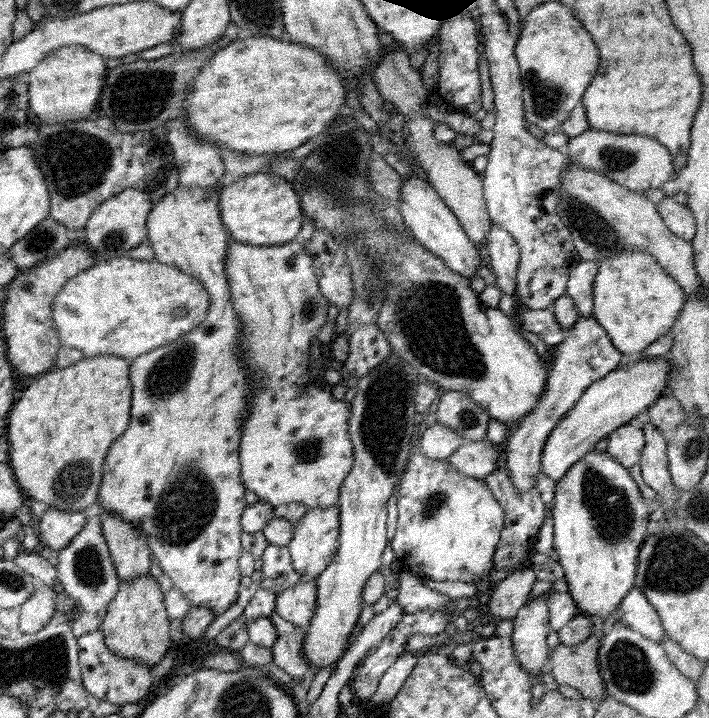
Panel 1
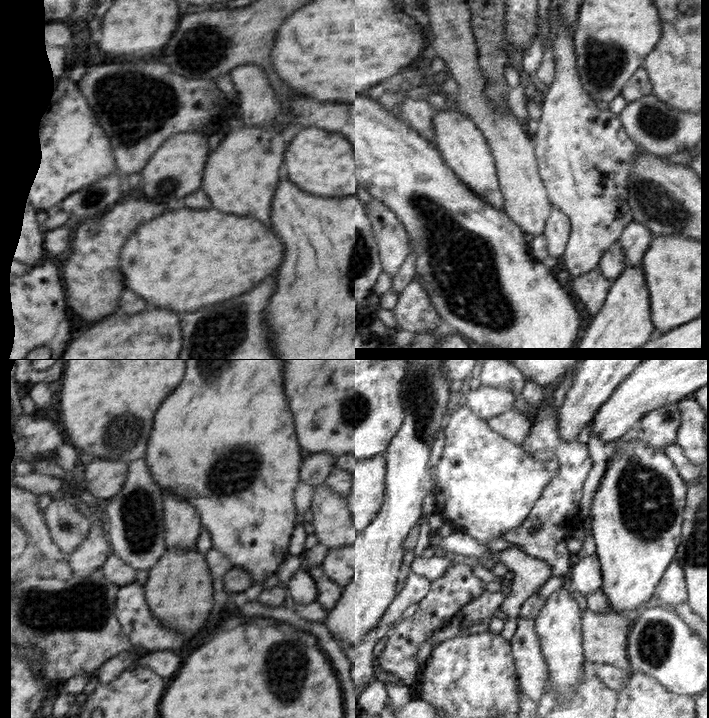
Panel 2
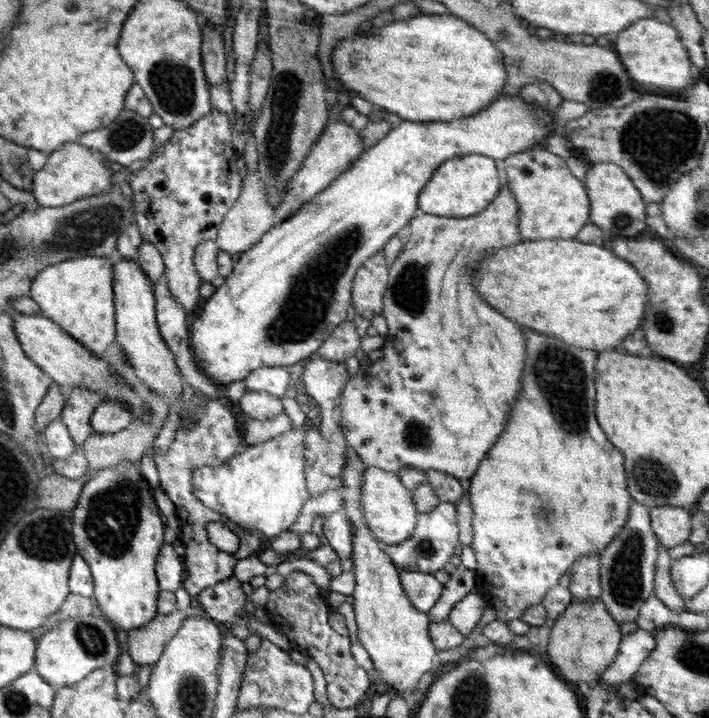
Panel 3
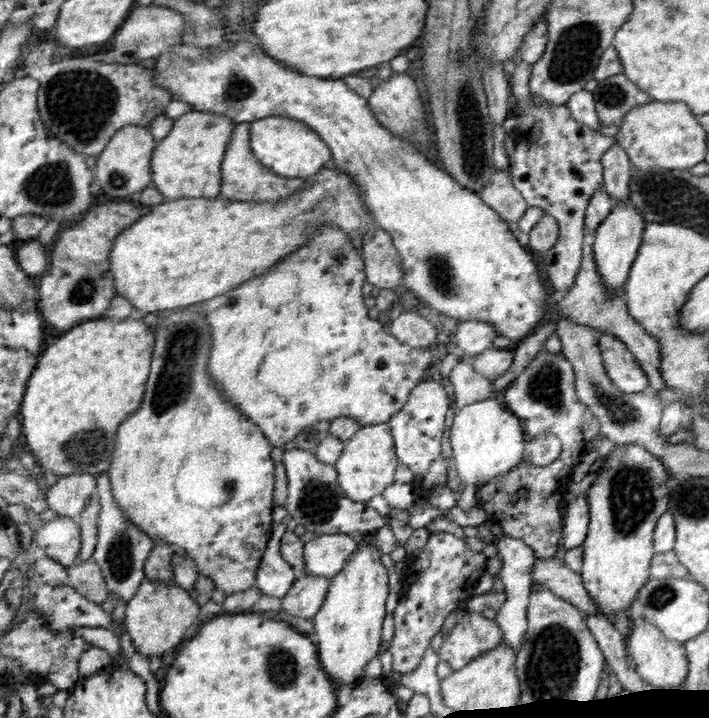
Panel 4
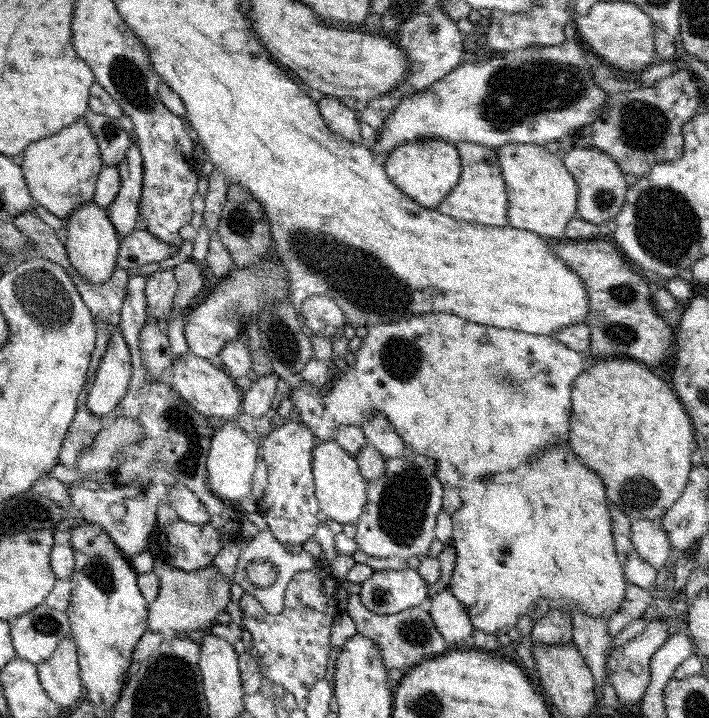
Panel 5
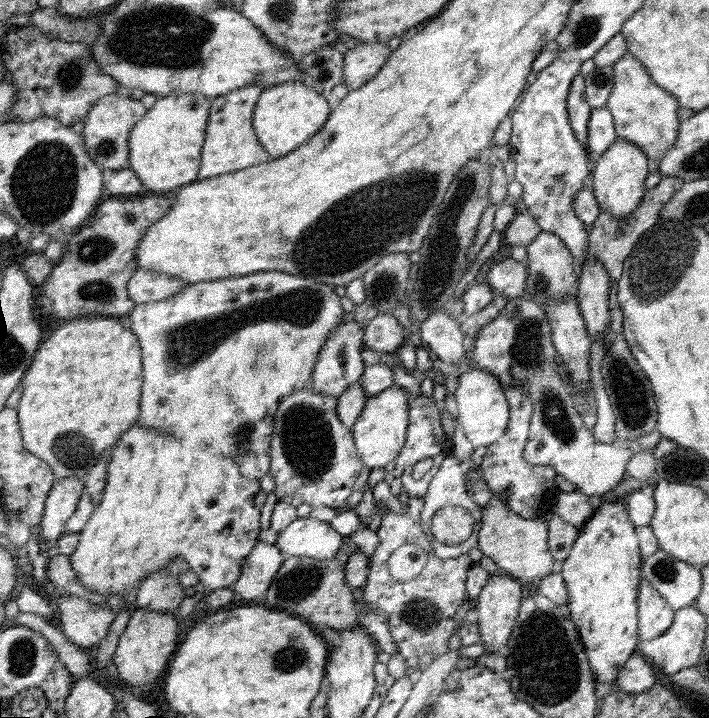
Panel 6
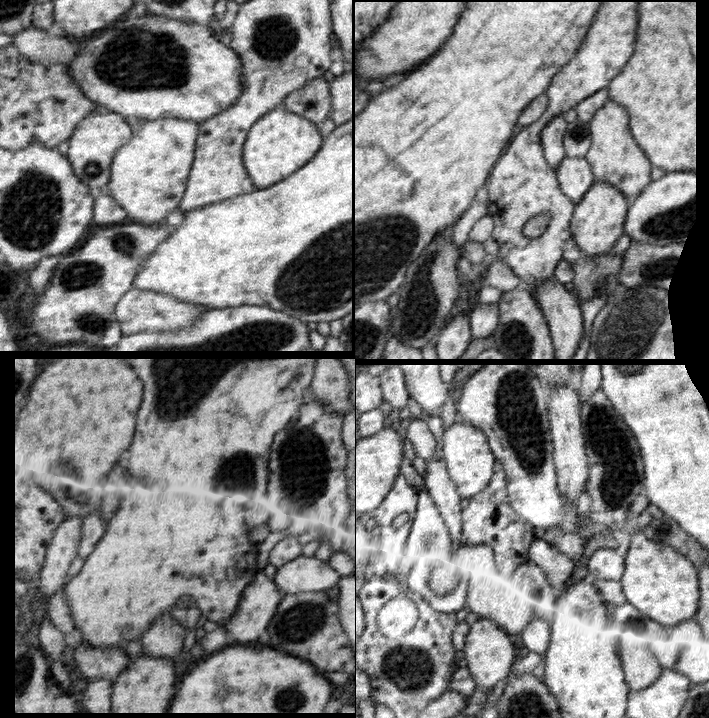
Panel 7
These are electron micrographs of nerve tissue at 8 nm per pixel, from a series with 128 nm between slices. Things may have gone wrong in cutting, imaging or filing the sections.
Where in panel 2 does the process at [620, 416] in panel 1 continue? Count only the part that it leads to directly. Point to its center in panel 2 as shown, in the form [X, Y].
[670, 376]

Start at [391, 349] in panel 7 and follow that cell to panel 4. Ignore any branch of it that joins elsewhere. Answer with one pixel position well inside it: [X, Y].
[470, 387]

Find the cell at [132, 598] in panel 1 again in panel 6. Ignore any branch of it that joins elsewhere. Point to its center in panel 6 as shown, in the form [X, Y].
[141, 659]

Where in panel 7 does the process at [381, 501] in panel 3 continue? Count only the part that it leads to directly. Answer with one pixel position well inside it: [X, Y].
[369, 472]

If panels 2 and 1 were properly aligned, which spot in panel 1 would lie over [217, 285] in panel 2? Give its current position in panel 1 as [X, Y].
[162, 336]

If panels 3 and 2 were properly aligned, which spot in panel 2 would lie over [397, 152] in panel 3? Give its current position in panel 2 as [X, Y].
[379, 122]

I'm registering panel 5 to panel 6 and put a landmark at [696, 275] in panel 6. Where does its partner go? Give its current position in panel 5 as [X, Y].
[14, 324]

